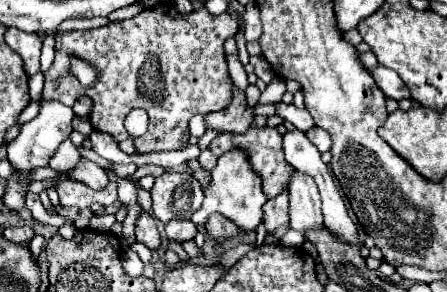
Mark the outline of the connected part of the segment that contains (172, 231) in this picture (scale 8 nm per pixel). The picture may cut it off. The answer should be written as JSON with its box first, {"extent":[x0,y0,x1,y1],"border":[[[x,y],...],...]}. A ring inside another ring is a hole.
{"extent":[166,219,196,243],"border":[[[174,219],[172,223],[166,225],[166,235],[168,235],[168,239],[182,243],[186,239],[194,239],[196,225],[190,219]]]}

